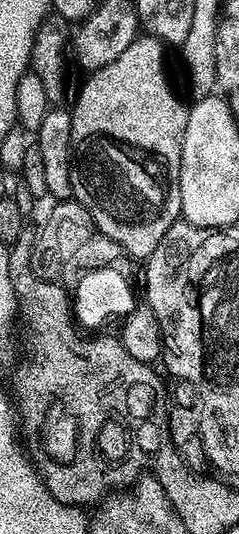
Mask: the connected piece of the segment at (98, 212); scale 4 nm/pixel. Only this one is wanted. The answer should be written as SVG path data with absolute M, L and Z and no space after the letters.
M140 35L135 38L113 63L105 63L105 67L94 70L91 77L79 89L79 98L76 99L75 105L70 106L71 110L71 197L79 202L81 207L85 207L91 216L91 224L98 232L105 234L113 243L117 243L123 248L124 254L129 258L140 257L146 259L157 251L157 243L169 231L173 222L180 220L183 208L181 207L181 151L183 150L183 140L185 139L185 127L187 126L188 106L183 105L183 101L177 94L171 90L171 85L167 82L167 61L163 58L165 46L163 42L158 41L156 37L150 35Z

